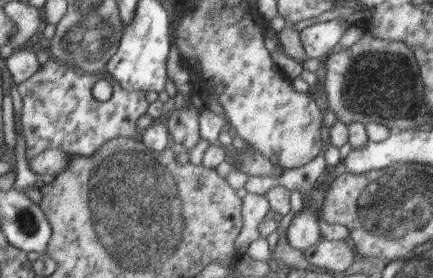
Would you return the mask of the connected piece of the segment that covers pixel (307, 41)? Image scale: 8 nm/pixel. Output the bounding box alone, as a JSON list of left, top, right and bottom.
[299,19,349,60]

